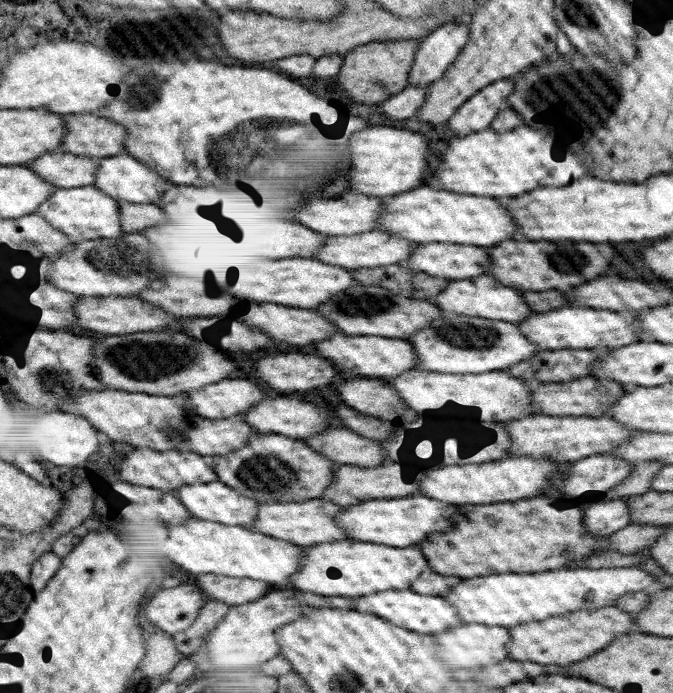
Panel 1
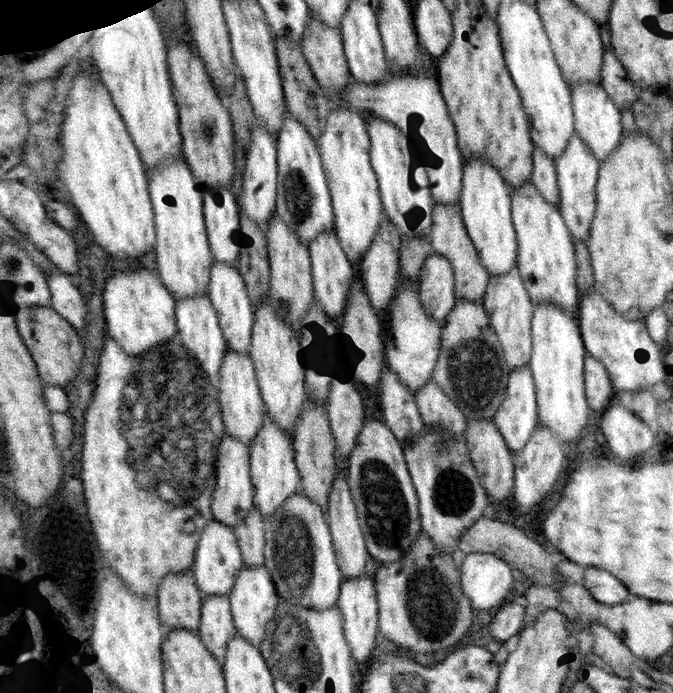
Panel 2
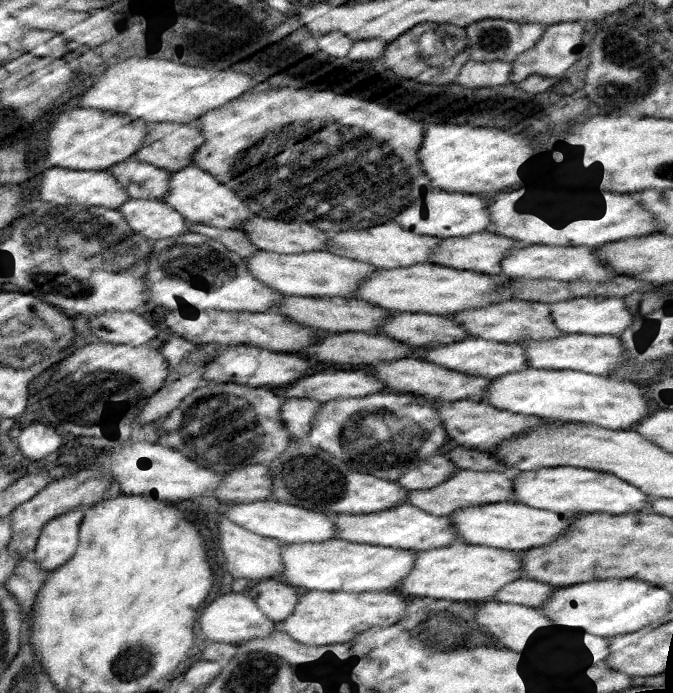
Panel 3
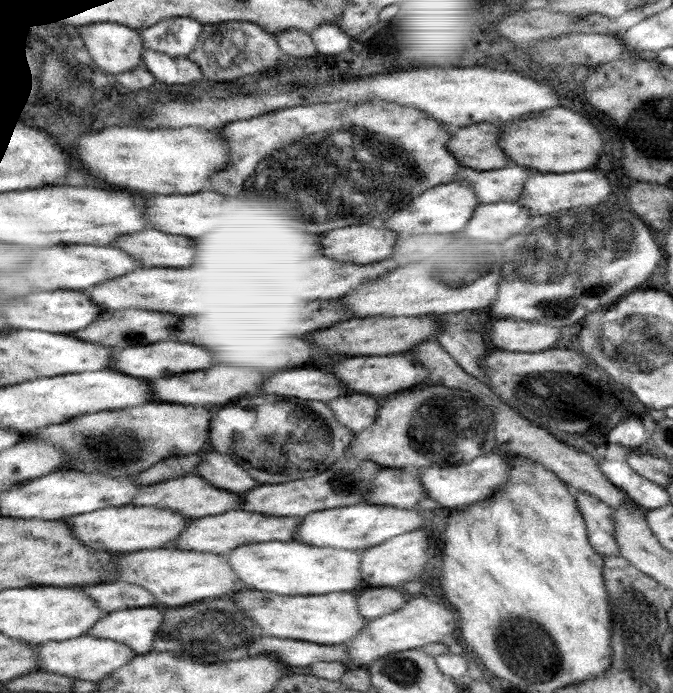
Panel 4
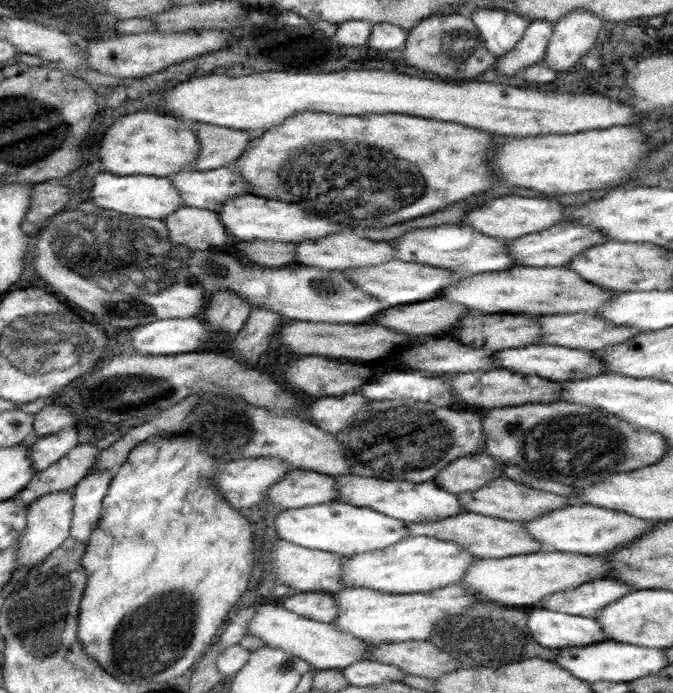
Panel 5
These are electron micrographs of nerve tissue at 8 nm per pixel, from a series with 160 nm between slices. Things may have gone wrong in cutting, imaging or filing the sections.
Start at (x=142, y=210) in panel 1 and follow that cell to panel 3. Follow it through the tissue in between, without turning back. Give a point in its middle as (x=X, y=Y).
(x=236, y=241)

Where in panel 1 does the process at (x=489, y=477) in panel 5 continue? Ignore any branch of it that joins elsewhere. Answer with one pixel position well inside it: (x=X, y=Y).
(x=343, y=447)

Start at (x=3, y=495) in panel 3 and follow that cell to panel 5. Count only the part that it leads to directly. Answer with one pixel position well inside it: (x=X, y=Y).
(x=61, y=476)

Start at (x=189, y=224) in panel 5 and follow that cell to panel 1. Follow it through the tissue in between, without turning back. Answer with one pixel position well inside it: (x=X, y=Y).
(x=83, y=213)

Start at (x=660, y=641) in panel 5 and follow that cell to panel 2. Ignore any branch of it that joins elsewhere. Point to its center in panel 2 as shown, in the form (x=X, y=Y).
(x=548, y=104)

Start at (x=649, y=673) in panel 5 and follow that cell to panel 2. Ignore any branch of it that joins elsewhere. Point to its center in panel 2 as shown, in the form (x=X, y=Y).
(x=598, y=120)

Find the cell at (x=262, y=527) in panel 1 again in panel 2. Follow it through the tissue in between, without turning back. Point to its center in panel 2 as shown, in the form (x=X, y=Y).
(x=509, y=307)

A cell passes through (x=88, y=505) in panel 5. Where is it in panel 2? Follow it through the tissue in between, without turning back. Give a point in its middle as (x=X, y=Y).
(x=604, y=585)

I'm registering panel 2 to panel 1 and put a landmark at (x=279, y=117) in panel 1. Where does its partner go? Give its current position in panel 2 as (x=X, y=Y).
(x=124, y=450)

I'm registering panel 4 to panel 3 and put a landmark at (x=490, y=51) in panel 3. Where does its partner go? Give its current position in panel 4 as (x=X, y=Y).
(x=182, y=51)

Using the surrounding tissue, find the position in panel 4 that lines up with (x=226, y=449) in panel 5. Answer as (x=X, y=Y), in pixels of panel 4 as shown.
(x=446, y=449)

